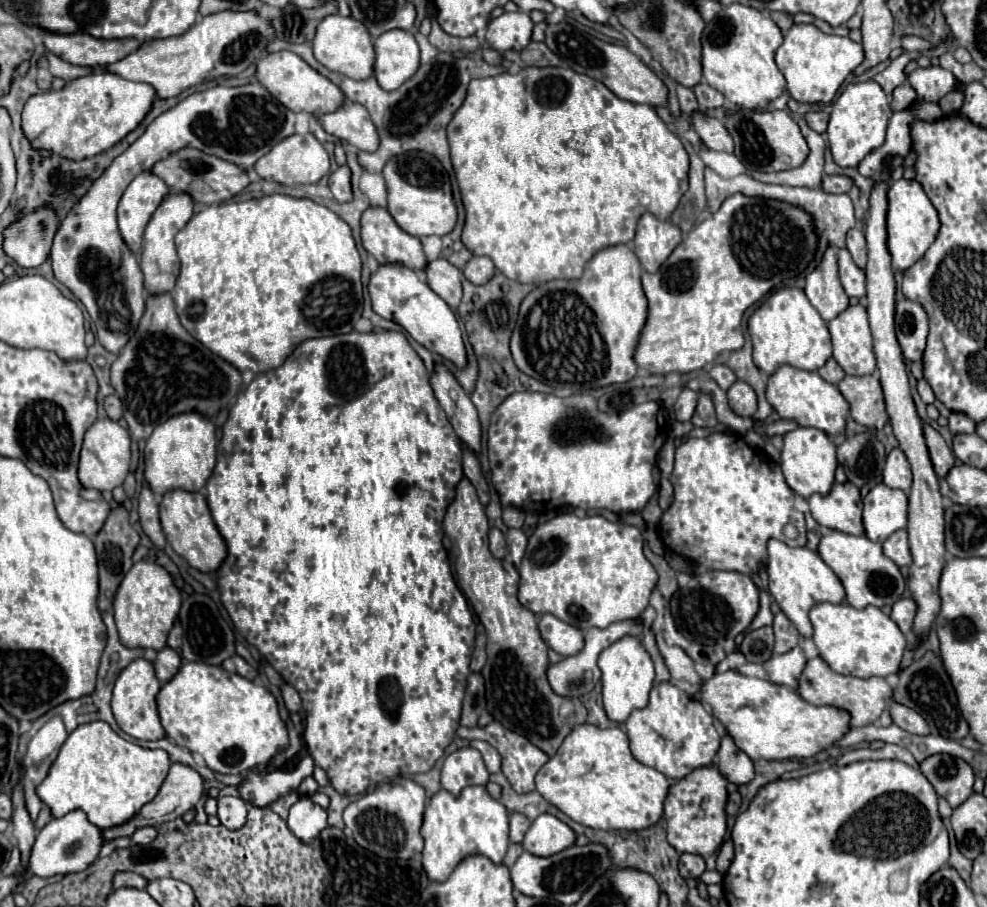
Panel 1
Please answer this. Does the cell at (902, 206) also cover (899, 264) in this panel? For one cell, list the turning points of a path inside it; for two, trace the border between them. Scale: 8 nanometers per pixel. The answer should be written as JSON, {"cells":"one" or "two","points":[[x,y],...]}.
{"cells":"one","points":[[901,235]]}

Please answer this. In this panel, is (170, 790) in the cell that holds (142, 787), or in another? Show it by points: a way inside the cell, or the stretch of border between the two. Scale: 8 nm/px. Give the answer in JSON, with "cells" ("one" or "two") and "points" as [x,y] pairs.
{"cells":"two","points":[[101,829],[120,825],[135,817],[145,803],[149,803],[149,801],[155,798],[172,764]]}

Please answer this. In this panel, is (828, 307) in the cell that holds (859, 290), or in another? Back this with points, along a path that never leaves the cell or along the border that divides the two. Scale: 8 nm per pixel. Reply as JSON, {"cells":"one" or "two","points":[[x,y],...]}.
{"cells":"two","points":[[837,249],[836,254],[838,257],[838,274],[841,283],[843,284],[843,289],[845,289],[845,293],[847,293],[847,295],[850,298]]}

